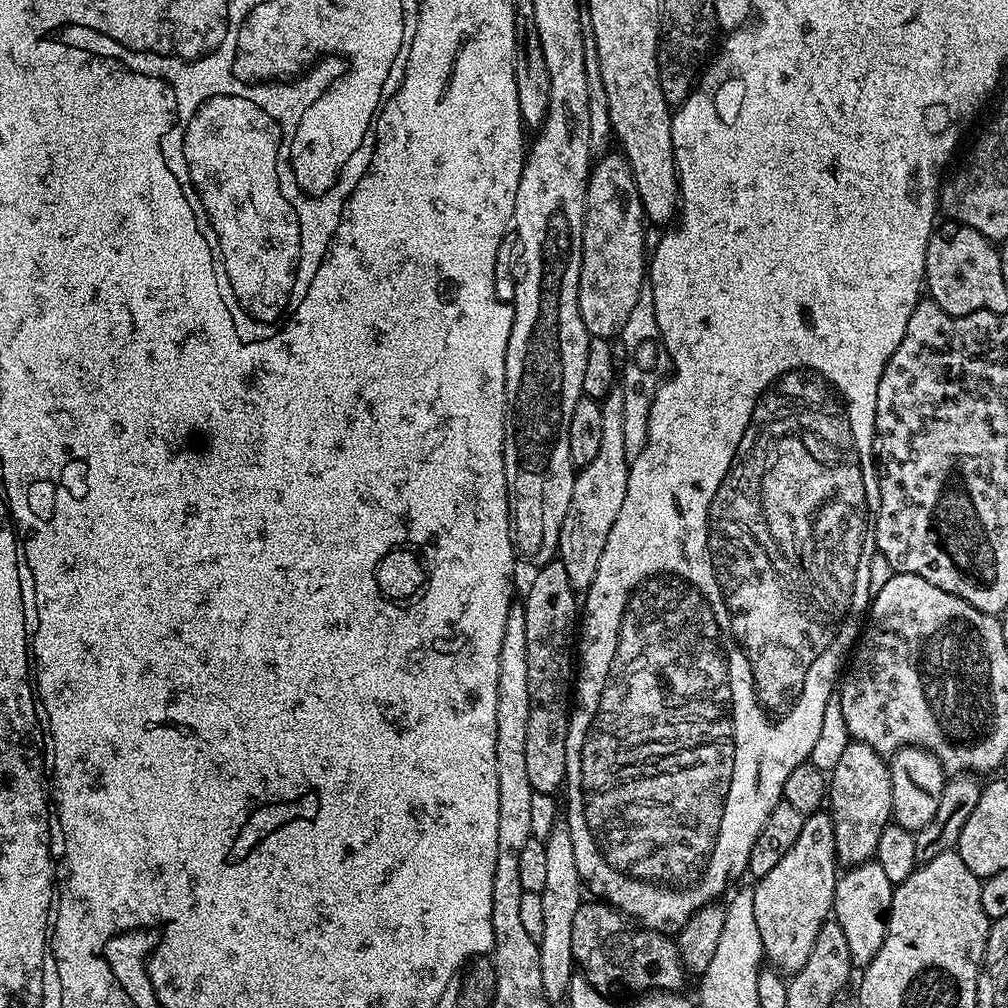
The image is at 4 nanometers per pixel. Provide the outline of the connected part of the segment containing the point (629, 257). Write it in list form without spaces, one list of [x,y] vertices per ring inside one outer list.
[[[612,151],[601,155],[588,174],[578,282],[578,310],[589,337],[607,341],[619,337],[622,326],[626,326],[638,303],[638,294],[646,286],[644,207],[638,198],[638,186],[628,159],[619,151]]]

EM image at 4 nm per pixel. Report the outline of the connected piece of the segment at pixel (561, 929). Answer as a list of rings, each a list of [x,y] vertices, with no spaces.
[[[558,818],[550,830],[546,846],[546,882],[540,891],[542,898],[543,929],[539,940],[538,970],[542,970],[542,990],[550,1002],[563,1001],[568,994],[572,977],[577,975],[574,958],[574,942],[570,937],[574,931],[574,913],[578,906],[585,903],[586,885],[578,874],[578,866],[574,862],[574,841],[570,839],[568,821]]]

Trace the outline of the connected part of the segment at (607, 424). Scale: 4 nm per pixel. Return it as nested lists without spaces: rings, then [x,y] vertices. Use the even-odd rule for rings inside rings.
[[[613,386],[600,400],[602,410],[602,442],[598,455],[590,461],[590,466],[579,469],[574,482],[574,494],[570,494],[570,506],[566,506],[566,518],[562,518],[558,559],[566,566],[570,586],[577,590],[587,590],[598,574],[598,561],[602,550],[606,550],[606,538],[610,538],[610,526],[622,510],[626,498],[629,457],[626,454],[626,434],[622,422],[623,387]]]

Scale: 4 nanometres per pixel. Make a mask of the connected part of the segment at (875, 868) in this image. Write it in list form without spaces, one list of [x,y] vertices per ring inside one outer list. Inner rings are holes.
[[[875,862],[857,864],[849,867],[848,872],[839,877],[834,890],[832,916],[846,933],[846,942],[850,945],[850,958],[857,969],[864,969],[882,950],[884,936],[888,933],[888,911],[892,905],[893,885],[886,878],[882,866]]]

